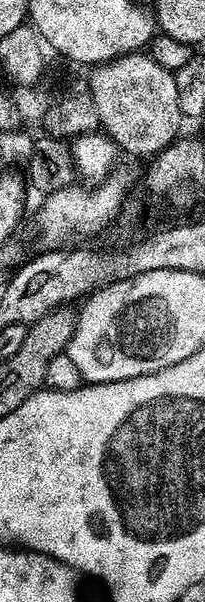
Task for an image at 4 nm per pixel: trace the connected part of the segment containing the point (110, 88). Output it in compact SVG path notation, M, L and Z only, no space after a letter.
M148 52L123 54L108 62L93 65L91 70L92 75L87 75L86 81L90 92L94 92L94 105L98 107L98 120L103 133L107 134L123 153L125 150L128 154L155 156L176 141L181 133L182 115L178 108L178 84L173 71L162 68L162 64L158 64L158 60L154 60Z

